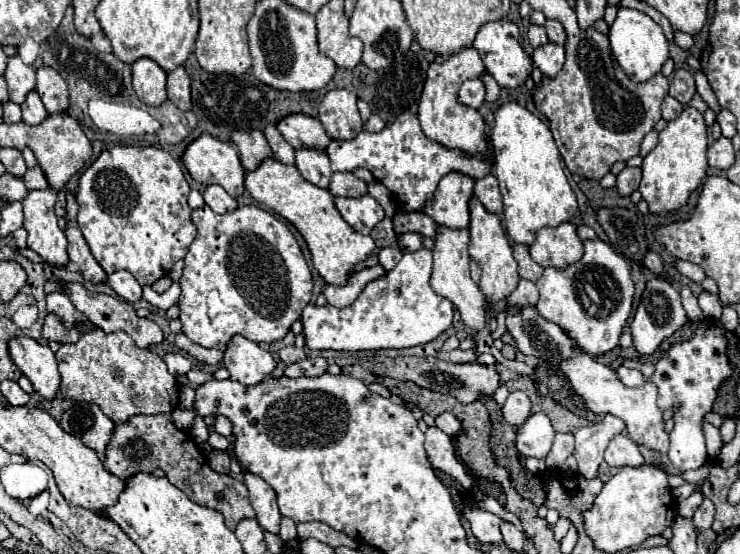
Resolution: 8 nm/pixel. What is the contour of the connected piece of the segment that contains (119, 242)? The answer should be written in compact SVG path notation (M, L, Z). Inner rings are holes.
M114 146L110 150L104 150L98 160L80 176L80 184L78 184L78 194L76 194L76 200L80 204L80 212L78 212L78 226L92 250L92 256L96 258L96 262L104 268L106 274L112 274L116 270L128 270L130 274L136 276L136 280L142 284L142 286L152 286L158 278L162 276L168 276L168 272L172 270L172 266L182 260L190 248L190 244L194 242L196 238L196 226L192 224L192 218L190 218L190 212L192 208L188 206L186 198L188 198L188 192L190 192L190 186L188 186L188 180L180 168L180 164L164 150L160 148L154 148L154 146Z

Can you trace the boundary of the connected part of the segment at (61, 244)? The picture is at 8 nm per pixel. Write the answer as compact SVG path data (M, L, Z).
M32 190L24 200L24 228L28 230L28 248L32 248L46 264L66 268L70 262L66 236L58 226L54 204L54 190Z

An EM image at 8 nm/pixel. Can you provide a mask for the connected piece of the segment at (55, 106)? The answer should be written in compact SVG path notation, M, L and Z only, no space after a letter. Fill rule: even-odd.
M48 66L36 70L36 92L40 94L48 114L62 114L68 110L68 88L56 70Z

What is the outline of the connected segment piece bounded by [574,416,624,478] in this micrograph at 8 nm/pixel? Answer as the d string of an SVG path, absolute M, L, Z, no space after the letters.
M606 416L602 422L596 422L592 426L580 428L574 438L576 438L576 448L574 448L574 458L578 462L578 472L584 474L586 478L594 478L598 474L598 466L604 460L604 450L608 442L624 430L624 422L620 418Z

